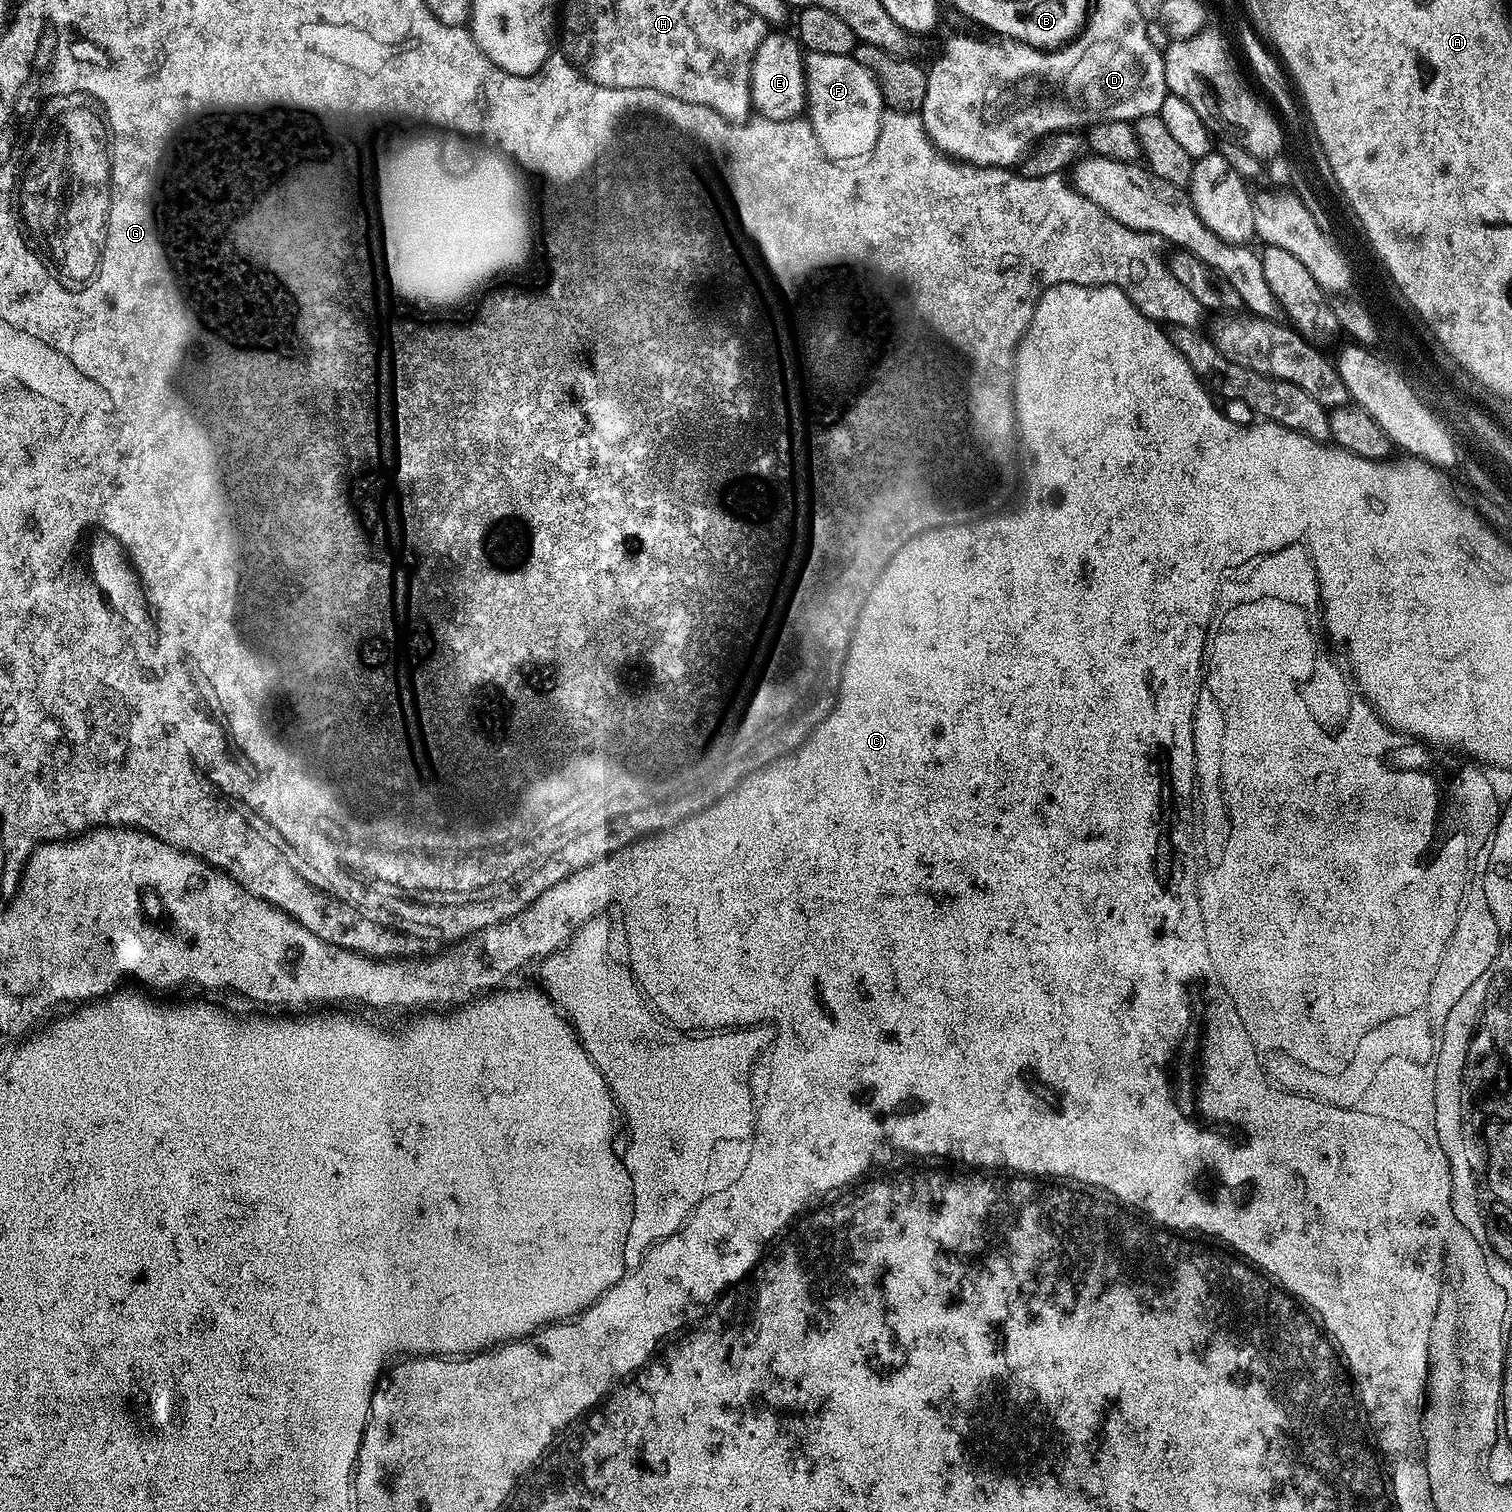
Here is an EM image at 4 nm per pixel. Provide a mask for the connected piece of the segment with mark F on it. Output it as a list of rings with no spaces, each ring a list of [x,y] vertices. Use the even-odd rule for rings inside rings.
[[[808,52],[804,58],[806,112],[820,149],[837,162],[859,162],[871,157],[880,137],[880,121],[886,115],[884,96],[876,73],[855,55]]]

